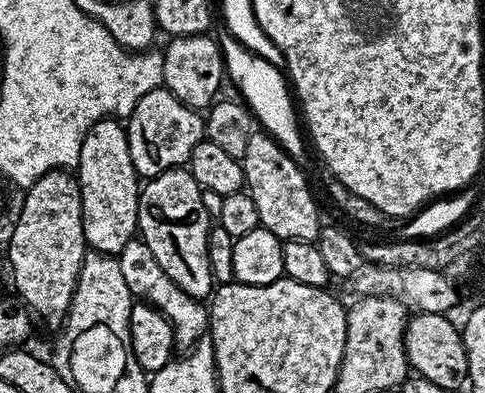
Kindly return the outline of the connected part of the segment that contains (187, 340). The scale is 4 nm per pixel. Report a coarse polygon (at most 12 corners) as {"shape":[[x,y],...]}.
{"shape":[[131,240],[116,257],[131,295],[154,306],[190,350],[207,337],[207,303],[188,296]]}

